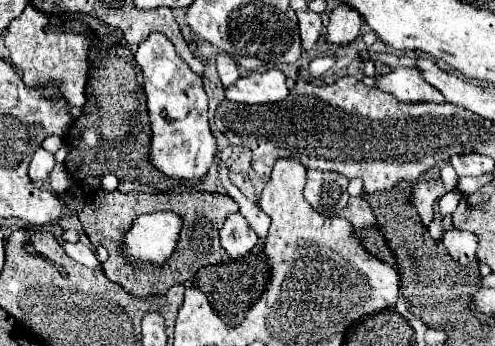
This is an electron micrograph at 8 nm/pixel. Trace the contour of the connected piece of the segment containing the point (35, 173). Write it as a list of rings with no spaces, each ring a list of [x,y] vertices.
[[[40,147],[40,149],[34,153],[32,161],[30,161],[30,179],[32,179],[34,183],[48,179],[48,175],[50,175],[52,169],[54,169],[54,165],[56,165],[54,155]]]

